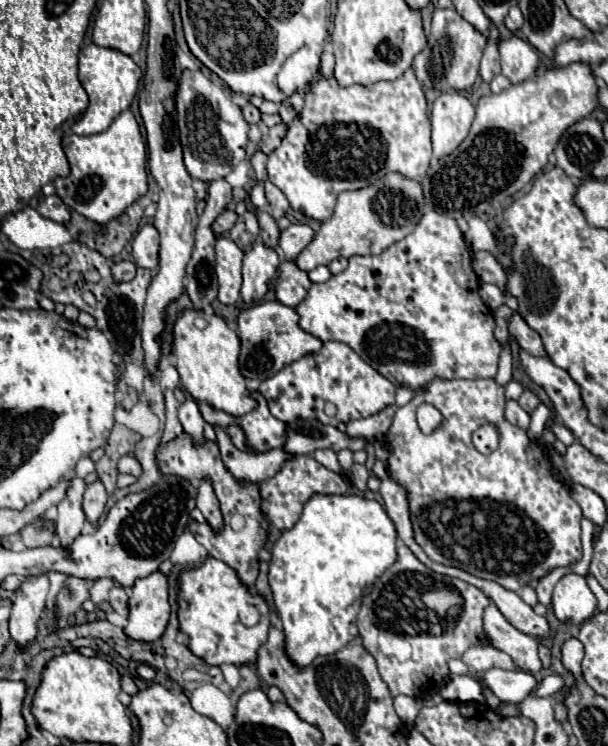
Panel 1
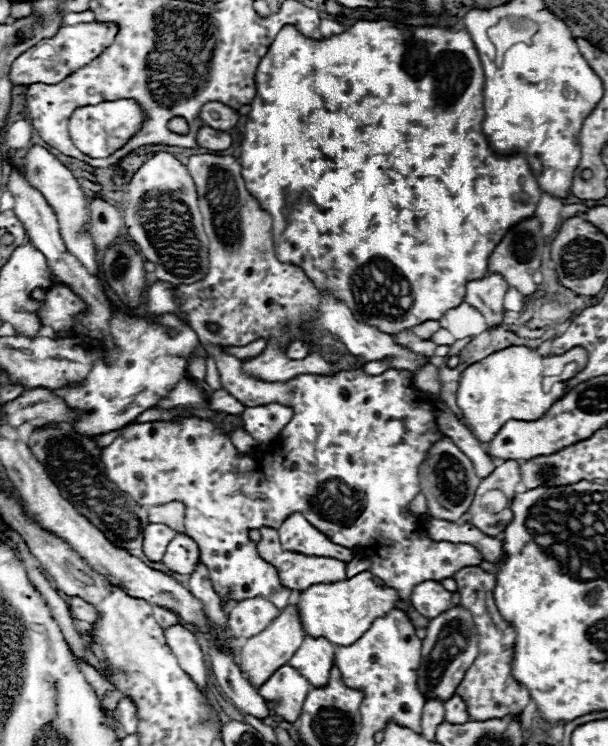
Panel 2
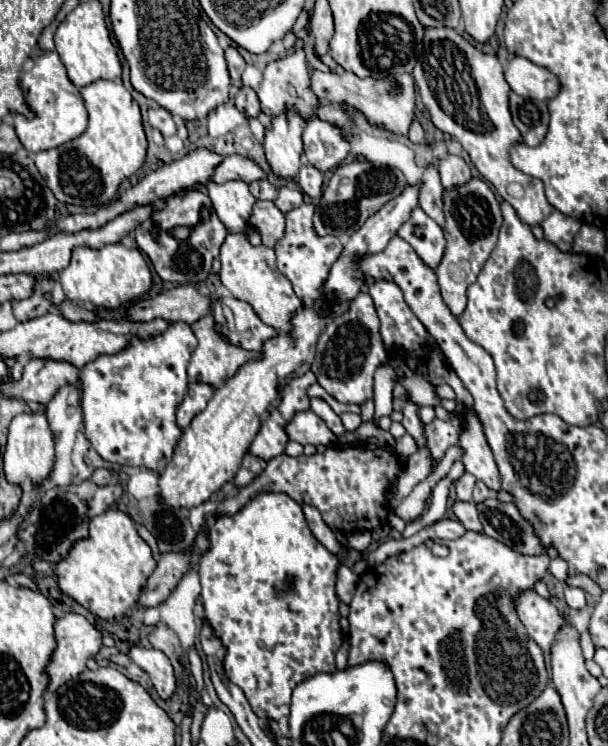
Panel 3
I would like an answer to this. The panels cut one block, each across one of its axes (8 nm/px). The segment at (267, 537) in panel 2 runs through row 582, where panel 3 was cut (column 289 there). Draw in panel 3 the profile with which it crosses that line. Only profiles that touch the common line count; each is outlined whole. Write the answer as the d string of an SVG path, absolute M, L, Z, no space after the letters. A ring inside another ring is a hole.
M228 234L220 246L220 262L220 280L232 292L232 296L248 302L268 326L288 332L292 312L302 306L302 300L294 294L290 280L278 272L274 250L266 246L252 246L244 234Z

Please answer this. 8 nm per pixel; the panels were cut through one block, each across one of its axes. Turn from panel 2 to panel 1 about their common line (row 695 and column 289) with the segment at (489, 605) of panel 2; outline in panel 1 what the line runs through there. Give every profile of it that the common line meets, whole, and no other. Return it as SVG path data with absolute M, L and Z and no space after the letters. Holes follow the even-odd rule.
M290 456L276 476L260 484L260 496L262 496L260 510L264 512L264 516L274 528L288 530L296 524L302 512L302 506L312 494L348 494L348 492L350 492L350 484L344 474L328 470L312 456Z

